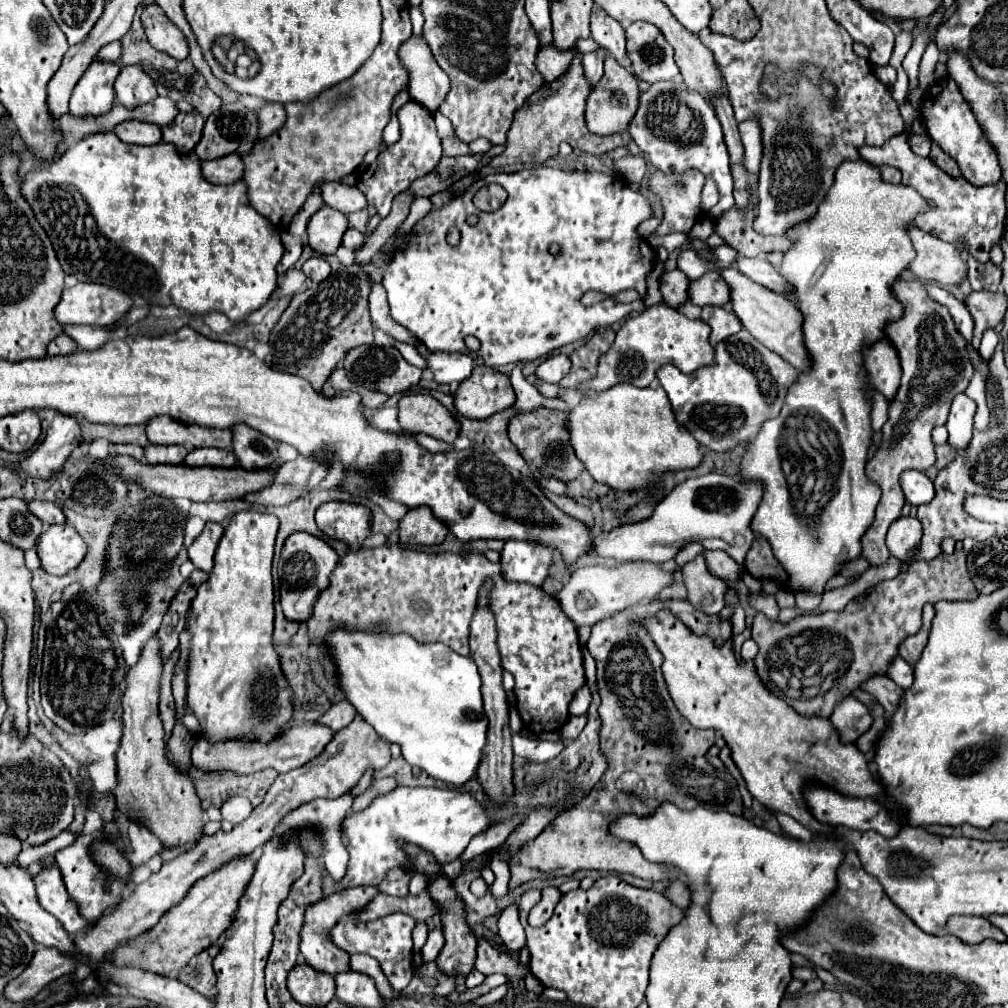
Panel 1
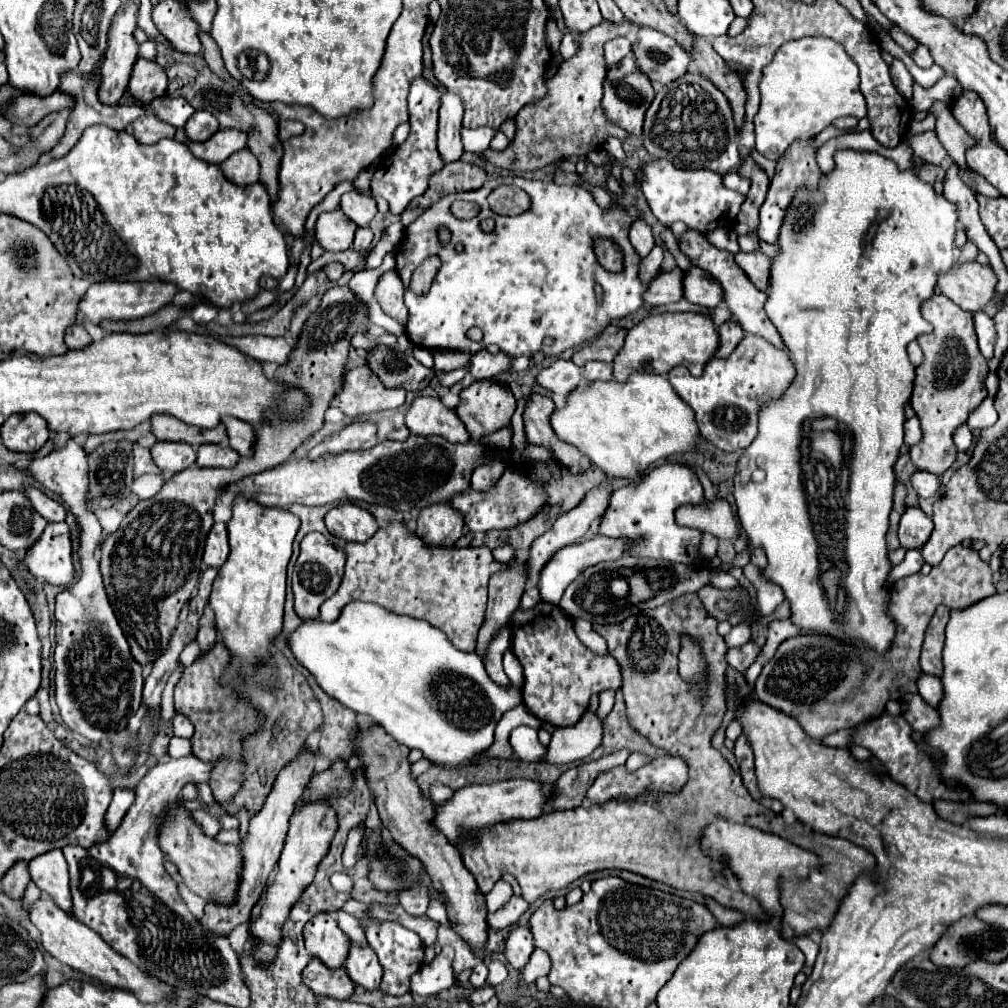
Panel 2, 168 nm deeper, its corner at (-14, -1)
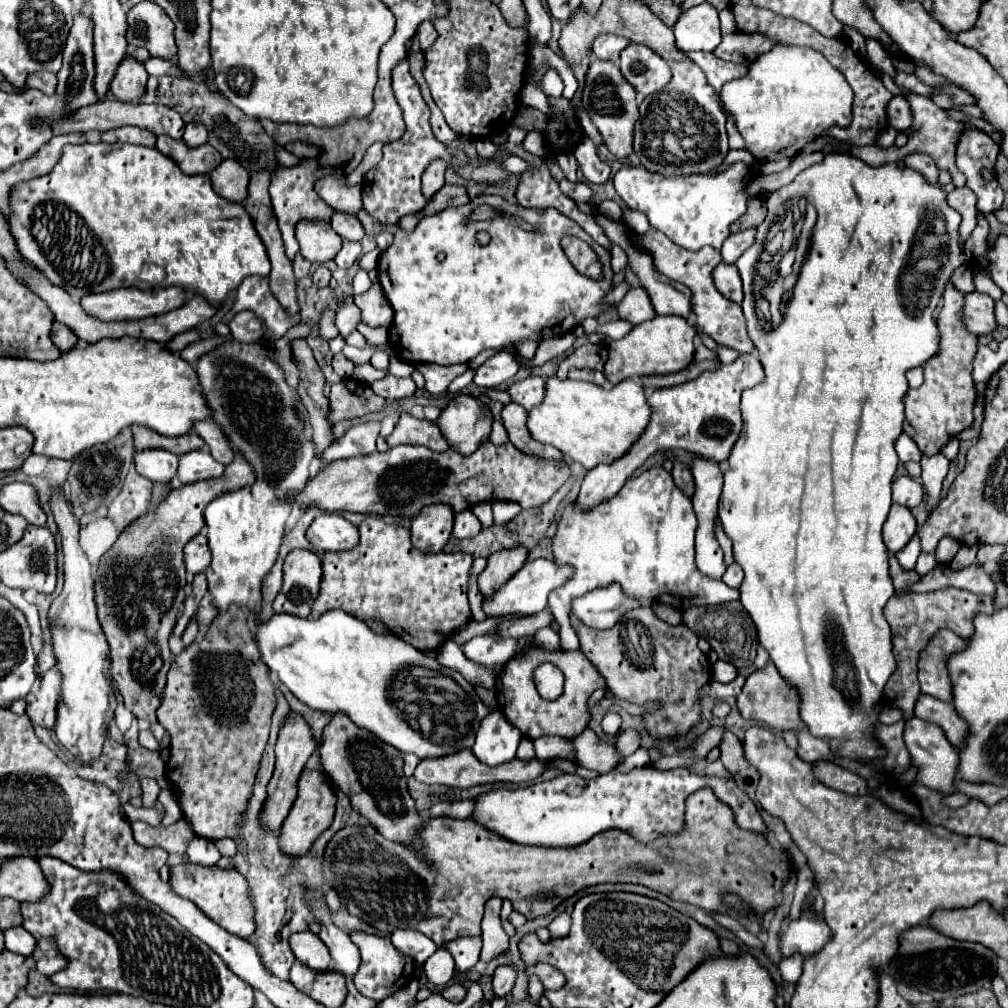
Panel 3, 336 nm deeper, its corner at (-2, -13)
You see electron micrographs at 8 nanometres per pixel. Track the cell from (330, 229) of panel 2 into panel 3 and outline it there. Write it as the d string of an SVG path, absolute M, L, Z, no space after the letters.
M312 218L298 222L296 238L300 242L300 254L314 264L332 260L342 248L342 238L338 238L328 220Z

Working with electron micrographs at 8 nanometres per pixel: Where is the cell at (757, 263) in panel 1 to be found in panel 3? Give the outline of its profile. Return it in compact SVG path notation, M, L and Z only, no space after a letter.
M720 262L712 272L714 284L722 296L740 304L742 302L742 280L738 278L738 270L732 264Z

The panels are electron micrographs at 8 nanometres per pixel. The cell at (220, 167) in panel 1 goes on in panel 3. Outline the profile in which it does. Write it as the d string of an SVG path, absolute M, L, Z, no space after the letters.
M222 160L210 172L212 186L216 194L224 196L230 202L244 202L248 198L248 174L244 166L238 166L234 160Z

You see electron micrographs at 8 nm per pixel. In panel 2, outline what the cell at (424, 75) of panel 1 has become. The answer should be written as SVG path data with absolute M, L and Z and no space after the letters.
M440 88L440 130L438 130L438 150L442 154L442 160L454 162L462 156L462 142L460 142L460 128L462 128L462 116L464 116L464 104L462 98L448 90Z

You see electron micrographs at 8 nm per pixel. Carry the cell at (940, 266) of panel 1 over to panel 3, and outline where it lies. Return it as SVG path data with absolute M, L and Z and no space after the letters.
M970 292L964 298L964 322L974 334L992 334L998 328L994 318L994 300L988 294Z

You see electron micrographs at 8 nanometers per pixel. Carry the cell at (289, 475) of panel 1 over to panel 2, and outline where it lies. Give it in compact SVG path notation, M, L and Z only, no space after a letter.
M354 422L350 426L346 426L344 430L340 430L338 436L334 436L332 440L314 446L308 452L308 458L320 460L326 454L340 454L340 452L352 452L352 450L370 450L372 446L376 446L376 424L374 422Z

